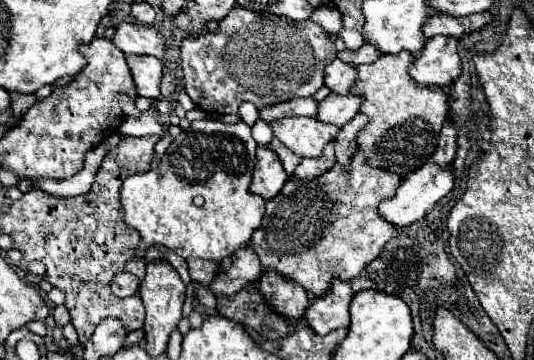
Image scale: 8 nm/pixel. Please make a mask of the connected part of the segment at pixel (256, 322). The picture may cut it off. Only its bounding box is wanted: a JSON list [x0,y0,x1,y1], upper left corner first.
[218,284,294,340]

